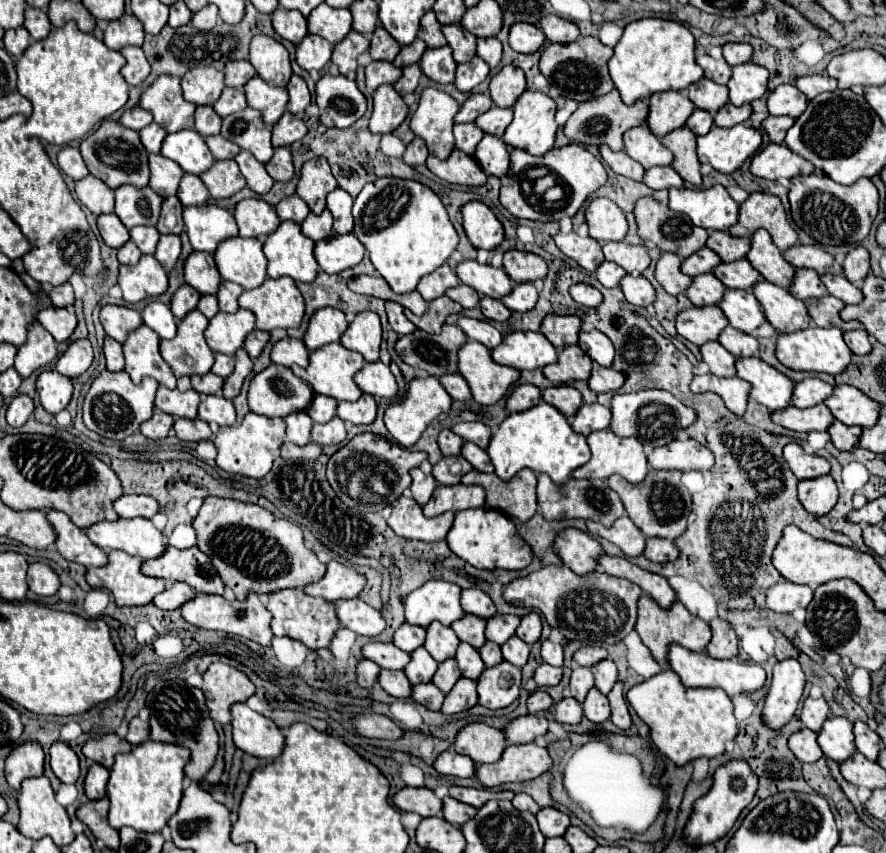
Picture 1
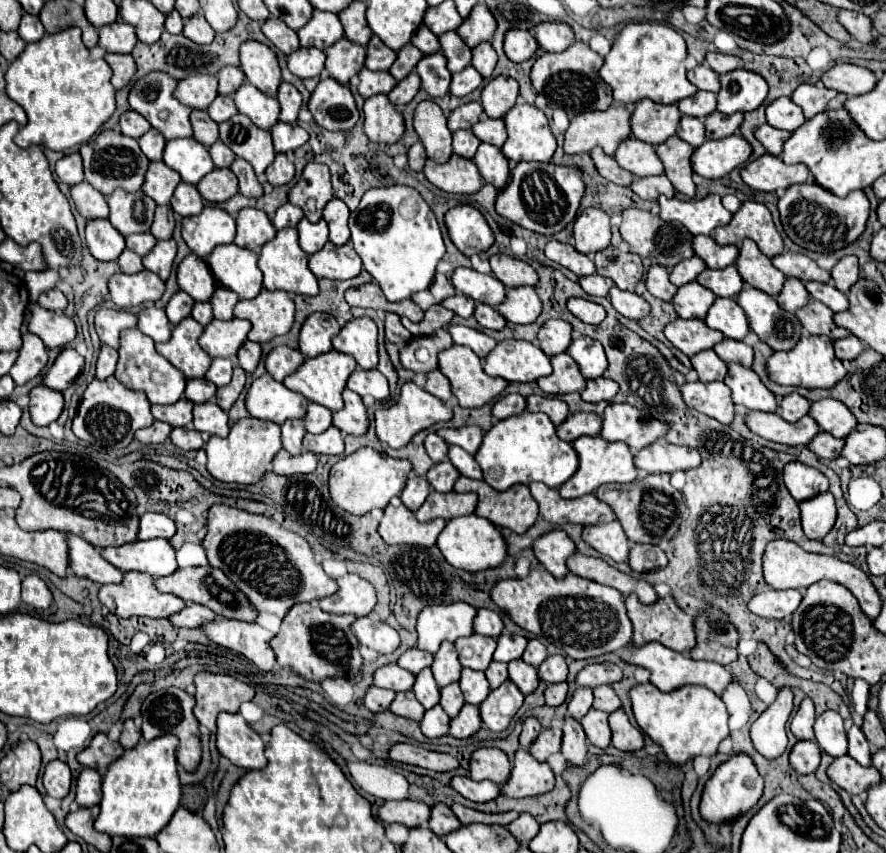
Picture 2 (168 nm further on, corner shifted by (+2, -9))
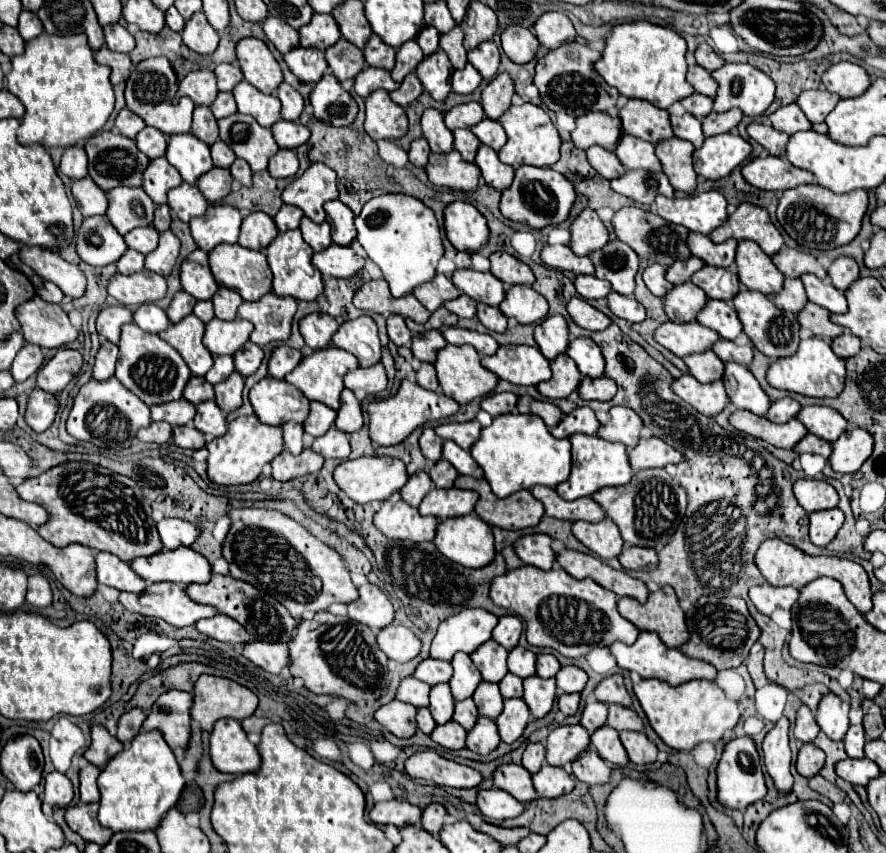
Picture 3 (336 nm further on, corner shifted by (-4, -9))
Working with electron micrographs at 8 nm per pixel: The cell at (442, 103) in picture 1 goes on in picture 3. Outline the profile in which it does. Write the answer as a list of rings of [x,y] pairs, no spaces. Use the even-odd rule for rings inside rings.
[[[429,109],[421,117],[423,137],[429,141],[433,153],[449,153],[453,151],[453,135],[443,123],[443,113]]]

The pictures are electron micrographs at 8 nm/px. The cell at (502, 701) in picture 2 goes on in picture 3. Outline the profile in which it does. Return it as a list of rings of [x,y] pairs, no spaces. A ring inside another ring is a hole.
[[[507,699],[503,713],[495,721],[499,727],[501,741],[515,743],[523,735],[529,721],[531,721],[531,711],[527,703],[523,699]]]

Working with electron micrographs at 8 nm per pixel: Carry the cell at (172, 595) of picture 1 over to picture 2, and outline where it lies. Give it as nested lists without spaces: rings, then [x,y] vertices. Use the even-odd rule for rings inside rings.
[[[197,603],[187,605],[185,609],[177,611],[177,615],[169,615],[169,621],[175,627],[201,627],[203,623],[213,621],[213,619],[215,619],[215,613],[203,605],[197,605]]]

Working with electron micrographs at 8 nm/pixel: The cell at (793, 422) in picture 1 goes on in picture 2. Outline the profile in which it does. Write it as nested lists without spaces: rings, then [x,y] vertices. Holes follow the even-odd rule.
[[[751,411],[745,421],[749,429],[759,437],[765,437],[769,441],[777,441],[783,445],[807,445],[819,433],[817,421],[811,415],[805,415],[803,419],[789,423],[781,419],[777,413]]]

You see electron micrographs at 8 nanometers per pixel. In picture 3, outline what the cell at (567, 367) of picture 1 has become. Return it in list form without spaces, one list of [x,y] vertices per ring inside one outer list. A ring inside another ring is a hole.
[[[561,353],[551,361],[551,371],[553,371],[553,377],[549,381],[537,385],[537,391],[543,397],[563,399],[579,387],[581,373],[579,373],[575,361],[571,361],[567,353]]]

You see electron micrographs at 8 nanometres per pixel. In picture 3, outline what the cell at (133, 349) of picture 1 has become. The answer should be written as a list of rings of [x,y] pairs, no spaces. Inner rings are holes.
[[[129,323],[121,327],[119,361],[115,367],[115,377],[145,405],[157,405],[181,399],[191,371],[187,371],[187,363],[183,363],[183,357],[159,335],[147,333],[139,329],[135,323]]]

